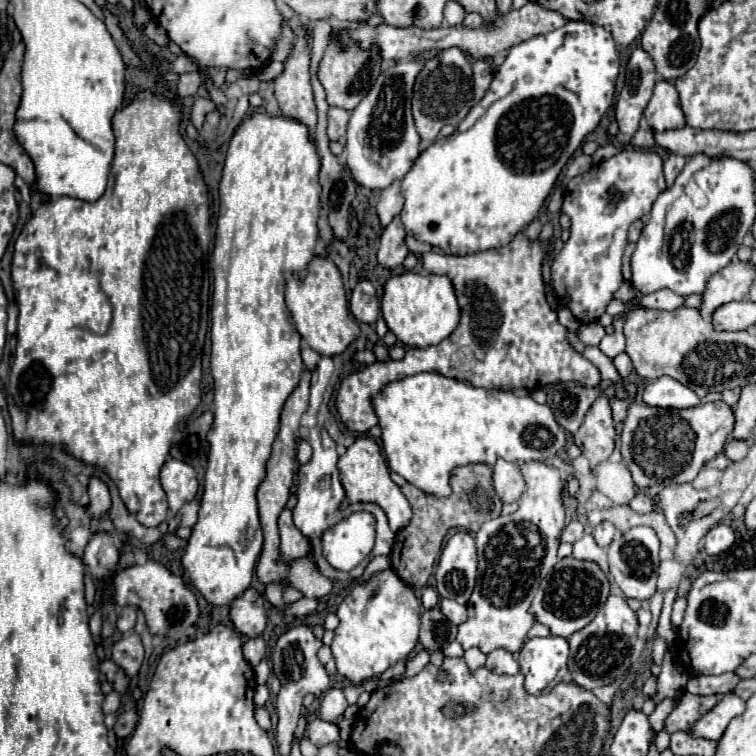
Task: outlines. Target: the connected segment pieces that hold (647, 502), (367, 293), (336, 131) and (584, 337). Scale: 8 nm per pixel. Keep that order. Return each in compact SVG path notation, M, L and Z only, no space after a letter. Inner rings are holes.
M639 489L639 491L635 493L635 497L631 499L629 507L631 507L633 511L637 511L637 513L651 513L651 511L653 511L653 499L651 499L643 489Z
M361 279L357 283L357 287L353 289L349 307L351 307L351 313L355 315L357 321L367 323L367 325L375 325L377 315L381 311L381 303L377 299L375 287L367 279Z
M339 107L329 109L329 125L327 125L329 141L339 141L345 135L349 117L351 117L351 113L345 109L339 109Z
M599 321L581 323L577 335L579 335L579 341L585 343L585 345L599 345L599 341L601 341L603 335L605 335L605 329L603 329L603 325L601 325Z

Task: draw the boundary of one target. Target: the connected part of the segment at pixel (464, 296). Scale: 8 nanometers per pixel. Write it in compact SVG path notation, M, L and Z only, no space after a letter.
M517 233L515 239L493 251L453 257L453 255L439 255L439 253L423 253L421 265L429 273L447 275L453 285L461 307L461 323L459 327L443 339L439 345L425 347L425 349L407 349L405 357L399 361L387 359L387 361L375 361L373 365L363 367L361 371L355 371L347 375L337 391L335 407L343 421L343 425L349 431L367 433L373 425L377 425L377 417L371 405L371 397L389 381L415 375L421 371L437 371L445 377L453 379L467 379L475 387L483 389L495 389L495 387L523 387L523 389L543 389L549 383L565 383L565 381L577 381L587 387L597 387L601 377L599 369L589 363L585 357L573 351L573 347L567 341L567 329L557 321L557 313L547 305L545 291L543 291L543 277L541 277L541 261L545 255L545 245L541 241L529 241L523 233Z

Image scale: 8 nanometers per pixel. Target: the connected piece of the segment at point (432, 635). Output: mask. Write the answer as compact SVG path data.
M439 607L423 611L419 641L427 651L443 649L447 643L455 641L455 635L457 635L457 627L449 623L449 619L445 619Z

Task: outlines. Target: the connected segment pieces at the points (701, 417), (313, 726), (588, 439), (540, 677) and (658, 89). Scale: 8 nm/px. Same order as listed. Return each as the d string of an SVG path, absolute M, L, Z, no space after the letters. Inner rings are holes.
M631 401L623 421L621 441L623 447L629 447L633 463L645 473L651 485L679 485L693 481L701 467L723 451L733 421L733 411L725 401L705 403L693 409L655 409Z
M315 717L315 719L309 719L309 723L307 723L307 737L317 747L323 747L327 743L339 741L339 727Z
M601 395L597 403L587 411L583 425L573 435L575 443L581 447L583 455L589 459L591 469L595 469L601 461L605 461L613 453L615 441L615 425L611 419L609 397Z
M535 637L519 651L519 669L525 675L525 691L539 695L553 689L567 673L569 643L563 637Z
M657 81L653 97L645 109L645 125L651 131L669 131L685 127L679 95L671 81Z

